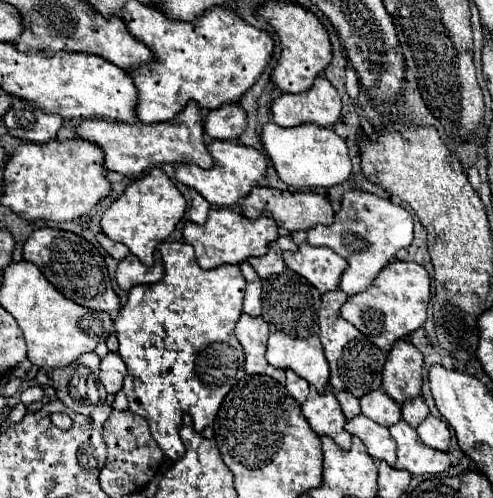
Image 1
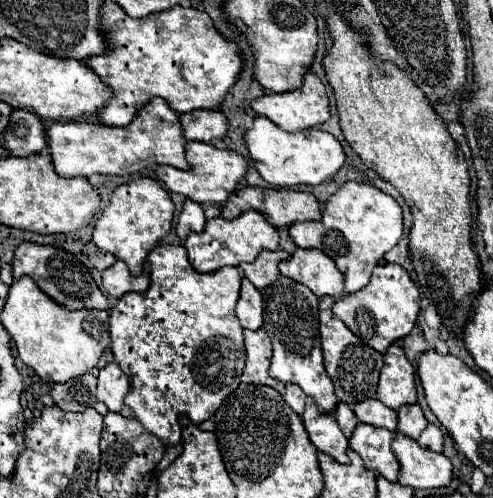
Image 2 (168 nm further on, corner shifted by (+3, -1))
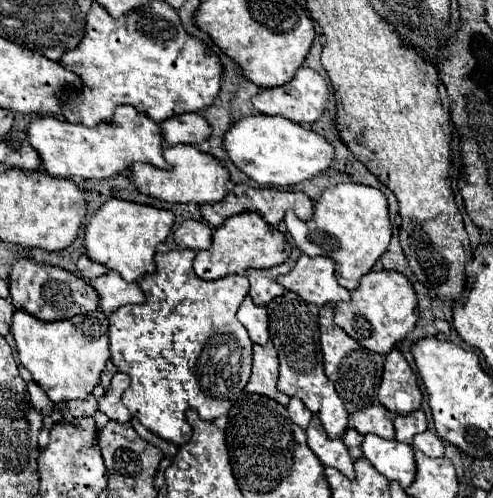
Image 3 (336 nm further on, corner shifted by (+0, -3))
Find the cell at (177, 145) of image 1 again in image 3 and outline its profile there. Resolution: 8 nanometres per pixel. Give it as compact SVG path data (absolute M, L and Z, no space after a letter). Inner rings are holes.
M132 105L116 107L112 121L100 123L96 127L86 127L80 123L68 123L52 115L34 117L28 123L28 143L36 149L44 169L52 177L84 177L84 179L104 179L118 175L130 163L148 163L158 169L168 169L162 157L162 133L160 125L154 123L144 113L138 113Z

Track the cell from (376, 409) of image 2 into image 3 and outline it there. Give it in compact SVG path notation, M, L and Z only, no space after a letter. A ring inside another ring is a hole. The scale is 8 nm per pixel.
M376 405L376 407L368 407L362 411L356 411L352 415L352 427L360 433L360 435L380 435L382 439L394 439L394 423L392 423L392 415L386 407Z

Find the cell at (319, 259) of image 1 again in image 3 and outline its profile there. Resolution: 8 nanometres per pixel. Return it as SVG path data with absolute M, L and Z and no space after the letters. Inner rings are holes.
M300 255L292 271L280 275L276 281L288 291L298 293L306 303L314 303L318 307L350 301L350 291L338 285L334 261L328 257Z

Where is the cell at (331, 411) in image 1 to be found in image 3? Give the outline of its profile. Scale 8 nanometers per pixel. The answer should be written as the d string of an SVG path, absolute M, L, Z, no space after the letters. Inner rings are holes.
M312 417L306 435L308 435L308 447L316 453L316 457L324 467L334 467L340 473L344 473L348 479L354 477L354 465L346 445L342 443L342 439L330 439L324 433L318 417Z

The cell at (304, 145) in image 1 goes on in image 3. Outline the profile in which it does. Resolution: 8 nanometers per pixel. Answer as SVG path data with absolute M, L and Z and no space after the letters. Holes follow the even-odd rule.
M250 115L234 121L224 135L222 149L230 161L256 183L276 187L298 185L306 179L312 179L328 169L334 159L334 149L322 135L284 117L270 115Z

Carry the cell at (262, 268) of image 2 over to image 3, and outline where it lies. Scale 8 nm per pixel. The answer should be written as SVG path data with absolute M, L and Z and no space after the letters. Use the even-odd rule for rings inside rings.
M284 263L272 269L248 269L246 277L250 281L250 297L256 305L268 305L272 299L284 295L284 287L278 285L274 279L282 273L288 273L290 265Z

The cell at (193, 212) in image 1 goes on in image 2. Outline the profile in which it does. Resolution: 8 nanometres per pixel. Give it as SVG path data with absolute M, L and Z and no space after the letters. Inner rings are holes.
M187 199L185 205L183 205L183 211L179 215L177 235L181 239L185 239L187 233L191 233L191 231L203 231L203 227L205 227L205 215L203 215L201 205L197 205L195 201Z

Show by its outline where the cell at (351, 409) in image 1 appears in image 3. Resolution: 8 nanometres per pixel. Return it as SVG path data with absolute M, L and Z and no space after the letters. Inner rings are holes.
M350 427L350 429L344 433L342 441L344 441L344 445L348 447L348 451L350 451L350 457L352 457L352 459L360 459L360 457L362 457L362 449L360 449L360 445L362 445L364 437L362 437L360 433L356 433L356 429L352 429L352 427Z

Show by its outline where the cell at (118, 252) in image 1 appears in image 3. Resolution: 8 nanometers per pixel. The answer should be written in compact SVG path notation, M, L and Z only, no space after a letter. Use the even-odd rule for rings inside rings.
M82 255L82 257L78 259L76 267L78 267L78 271L80 271L82 279L96 279L96 277L100 277L100 275L106 271L106 269L104 269L104 265L90 261L86 255Z

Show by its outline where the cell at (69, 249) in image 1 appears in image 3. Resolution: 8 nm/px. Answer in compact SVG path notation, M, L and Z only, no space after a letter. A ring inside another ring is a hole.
M18 259L10 271L10 299L14 307L20 307L40 321L70 319L78 313L88 313L98 307L96 291L80 277L60 267L40 265L30 259Z

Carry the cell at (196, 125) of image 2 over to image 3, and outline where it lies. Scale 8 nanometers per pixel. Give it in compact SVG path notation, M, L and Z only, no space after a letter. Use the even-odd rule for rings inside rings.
M184 113L180 117L172 117L160 123L160 129L164 133L166 145L178 145L178 143L196 143L210 137L210 125L206 119L198 113Z

